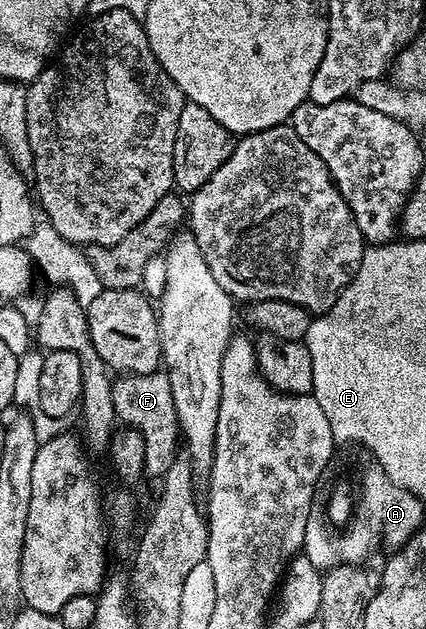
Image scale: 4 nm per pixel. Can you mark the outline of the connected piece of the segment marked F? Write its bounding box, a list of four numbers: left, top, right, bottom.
[112,370,180,481]

